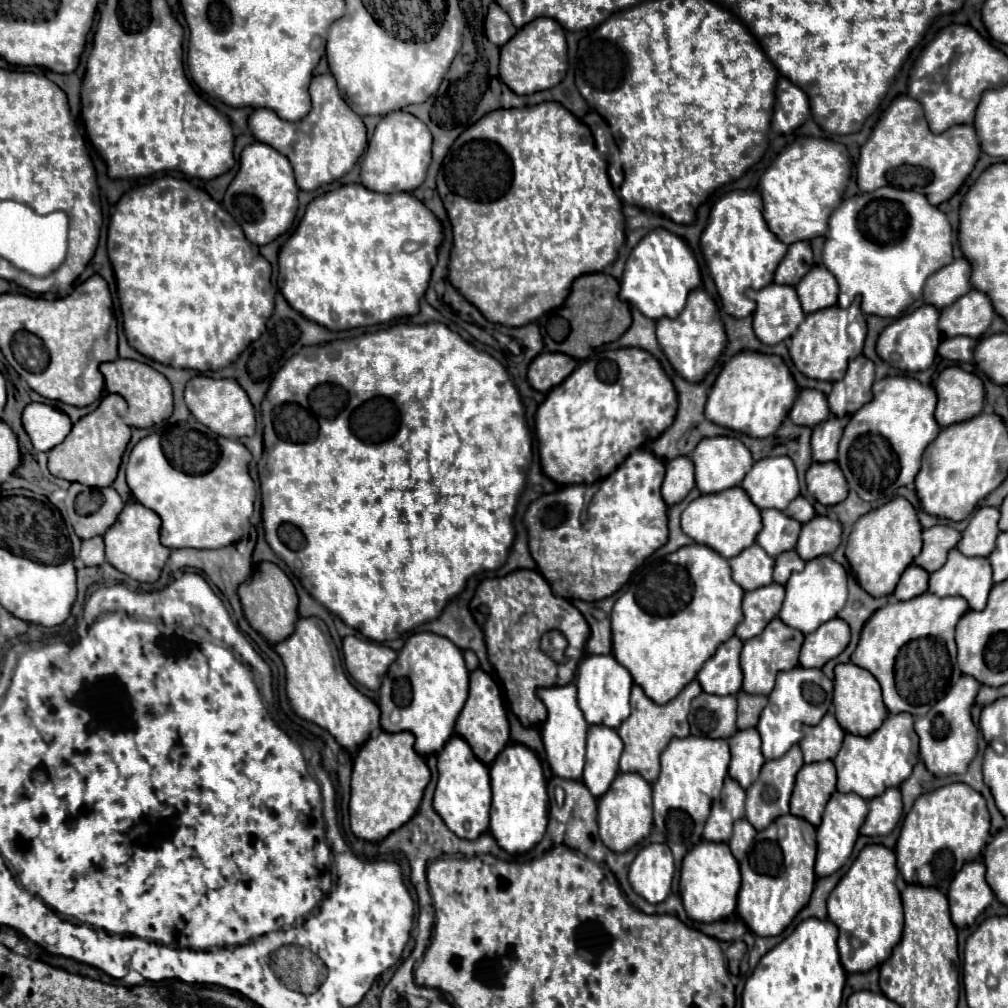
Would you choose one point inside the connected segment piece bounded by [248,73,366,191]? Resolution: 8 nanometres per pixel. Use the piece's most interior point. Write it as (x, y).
(323, 146)

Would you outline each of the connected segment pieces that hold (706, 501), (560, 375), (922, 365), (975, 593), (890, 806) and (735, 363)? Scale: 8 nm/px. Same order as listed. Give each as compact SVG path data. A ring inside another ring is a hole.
M730 487L720 493L700 495L698 499L690 501L682 515L682 527L684 533L696 543L712 547L716 553L730 559L756 541L756 535L762 529L762 517L760 509L752 507L752 501L748 499L748 495L744 495L744 491L740 491L740 487Z
M542 351L540 355L536 355L536 359L528 367L528 383L536 391L546 393L552 387L560 385L576 369L576 365L578 361L564 353Z
M922 305L912 313L906 313L892 321L878 337L876 351L878 355L896 369L902 371L924 371L932 365L936 357L936 347L940 345L938 331L938 309L932 305Z
M952 549L948 553L948 561L938 571L930 573L928 591L934 593L934 595L940 595L940 597L960 595L960 597L964 597L968 601L970 609L982 611L986 607L986 599L988 599L988 593L990 593L992 585L994 585L992 567L990 567L986 557L966 557L958 549Z
M890 787L888 791L884 791L884 795L870 799L868 805L870 805L870 811L864 825L860 827L860 833L870 837L888 835L896 827L902 815L902 799L900 799L898 787Z
M740 351L716 377L706 401L706 417L716 425L746 433L750 437L768 437L780 427L796 395L798 385L782 357L758 351Z

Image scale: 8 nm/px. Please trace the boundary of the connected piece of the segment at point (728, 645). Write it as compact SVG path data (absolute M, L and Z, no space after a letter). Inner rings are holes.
M734 635L716 649L712 659L704 663L696 679L700 681L706 693L736 695L740 691L744 679L740 667L740 651L742 651L742 641Z

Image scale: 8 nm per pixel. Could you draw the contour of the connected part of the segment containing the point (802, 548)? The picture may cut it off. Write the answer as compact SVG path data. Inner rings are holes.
M816 515L812 521L802 525L796 551L804 561L810 561L820 555L830 555L840 545L840 537L842 537L842 527L836 519L826 515Z

